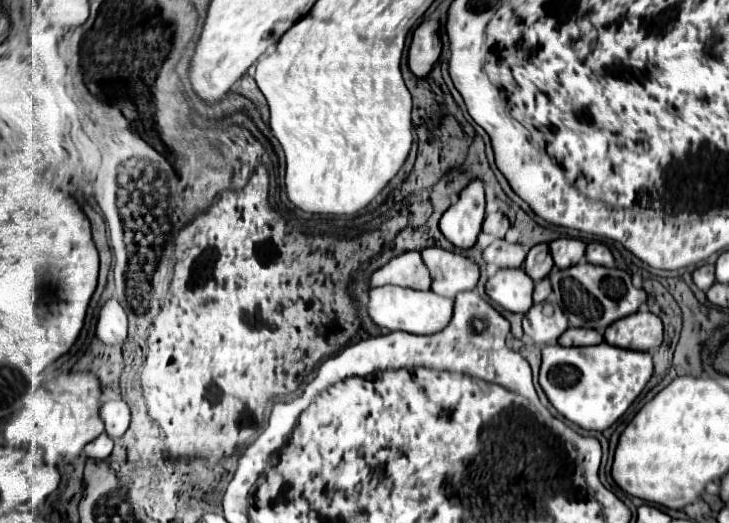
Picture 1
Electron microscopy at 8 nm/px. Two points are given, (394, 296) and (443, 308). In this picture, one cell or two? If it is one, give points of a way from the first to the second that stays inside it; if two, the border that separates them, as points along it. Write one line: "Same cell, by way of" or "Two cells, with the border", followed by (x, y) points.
Same cell, by way of (418, 303)

